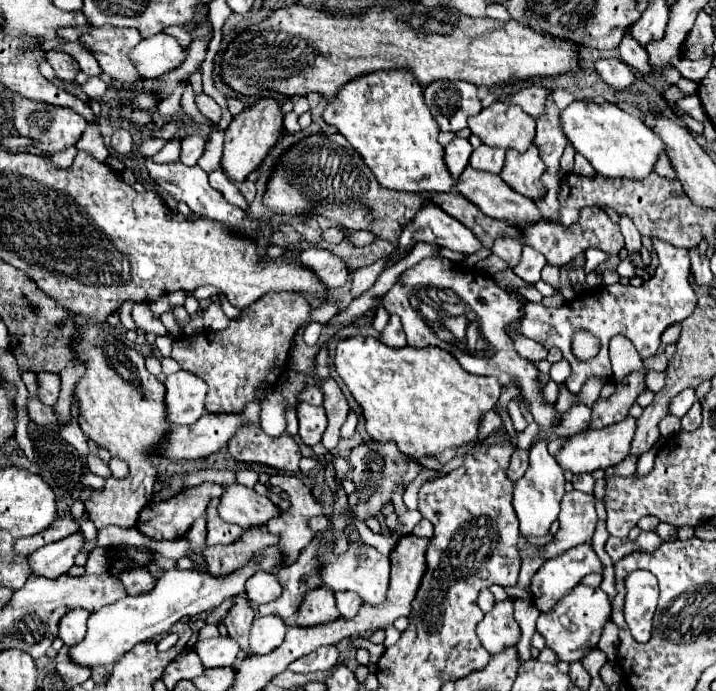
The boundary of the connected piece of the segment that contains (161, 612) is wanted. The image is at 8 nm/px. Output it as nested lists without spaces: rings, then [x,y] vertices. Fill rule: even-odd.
[[[269,546],[263,552],[263,558],[259,564],[249,564],[247,568],[241,568],[239,572],[233,572],[225,578],[211,578],[209,574],[199,574],[195,570],[167,570],[163,576],[159,576],[159,582],[153,592],[141,594],[141,596],[129,596],[115,604],[107,604],[107,608],[101,608],[99,612],[93,612],[89,616],[89,630],[83,642],[69,648],[71,662],[87,668],[95,666],[107,666],[115,664],[121,656],[125,656],[133,646],[151,640],[151,636],[167,634],[175,622],[179,622],[185,616],[197,616],[201,612],[209,612],[211,608],[219,606],[225,598],[239,594],[245,590],[245,582],[249,576],[253,576],[257,570],[263,572],[275,572],[273,566],[279,562],[279,550],[275,546]]]

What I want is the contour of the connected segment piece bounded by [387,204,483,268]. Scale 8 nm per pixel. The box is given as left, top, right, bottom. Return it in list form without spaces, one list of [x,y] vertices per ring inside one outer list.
[[[435,204],[423,206],[419,210],[419,214],[413,218],[413,222],[405,226],[405,230],[399,238],[399,246],[395,248],[387,268],[391,268],[399,261],[398,254],[405,252],[412,242],[437,244],[437,246],[449,248],[449,250],[465,254],[465,256],[475,254],[483,248],[479,244],[477,236],[467,226],[459,224],[455,218],[451,218],[443,210],[439,210]]]

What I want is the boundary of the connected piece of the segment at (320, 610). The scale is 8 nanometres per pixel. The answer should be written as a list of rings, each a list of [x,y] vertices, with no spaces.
[[[317,588],[305,594],[303,604],[297,612],[297,626],[319,626],[339,620],[339,610],[335,606],[335,596],[329,588]]]

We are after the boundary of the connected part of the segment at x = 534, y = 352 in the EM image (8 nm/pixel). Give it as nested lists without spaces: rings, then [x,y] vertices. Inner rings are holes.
[[[515,320],[515,322],[511,322],[511,324],[507,326],[507,334],[511,336],[515,350],[517,350],[523,358],[529,358],[529,360],[533,360],[533,362],[545,360],[547,354],[549,354],[547,348],[543,348],[543,346],[541,346],[539,342],[535,342],[535,340],[527,340],[525,336],[519,336],[519,330],[517,330],[519,324],[521,324],[521,320]]]

